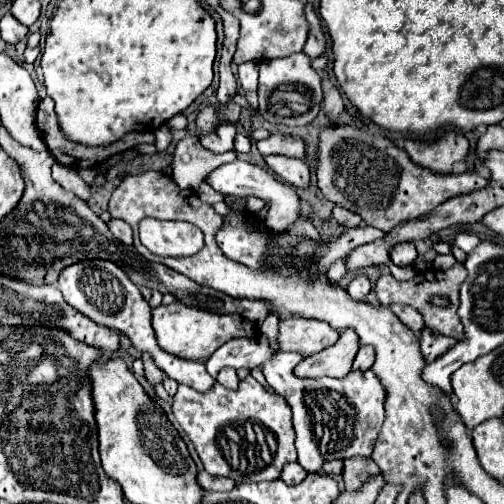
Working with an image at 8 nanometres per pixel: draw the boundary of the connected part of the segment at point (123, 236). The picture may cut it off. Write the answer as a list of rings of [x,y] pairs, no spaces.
[[[109,220],[107,222],[107,226],[109,226],[109,230],[111,230],[111,234],[117,238],[117,240],[121,240],[123,244],[131,244],[131,238],[133,238],[133,232],[131,232],[131,226],[127,224],[127,222],[123,222],[123,220]]]

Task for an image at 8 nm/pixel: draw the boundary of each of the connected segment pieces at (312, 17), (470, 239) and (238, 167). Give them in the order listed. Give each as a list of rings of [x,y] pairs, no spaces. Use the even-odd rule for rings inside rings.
[[[307,4],[307,8],[305,8],[305,18],[309,22],[309,40],[307,40],[305,48],[303,48],[303,52],[309,54],[311,58],[317,58],[317,56],[321,56],[325,52],[325,36],[321,32],[321,20],[315,14],[311,4]]]
[[[463,232],[463,234],[457,234],[457,238],[455,238],[455,246],[459,246],[463,252],[467,252],[467,254],[471,254],[477,246],[479,246],[479,236],[477,234],[467,234],[467,232]]]
[[[235,160],[231,164],[223,164],[223,166],[219,166],[217,170],[213,170],[207,176],[207,182],[217,192],[221,192],[223,196],[237,196],[237,198],[257,196],[257,198],[261,198],[265,202],[265,206],[267,206],[265,224],[275,232],[291,228],[291,224],[295,224],[301,218],[301,200],[299,200],[295,188],[279,182],[277,178],[267,174],[267,170],[263,170],[263,168],[255,166],[255,164],[249,164],[249,162],[243,162],[243,160]]]

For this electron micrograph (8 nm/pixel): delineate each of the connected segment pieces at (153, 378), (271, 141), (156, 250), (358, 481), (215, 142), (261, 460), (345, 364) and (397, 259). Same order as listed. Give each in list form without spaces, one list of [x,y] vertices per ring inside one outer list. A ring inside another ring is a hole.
[[[143,352],[143,366],[145,366],[145,380],[151,384],[151,386],[157,386],[159,382],[163,382],[163,372],[159,372],[159,368],[155,366],[155,362],[151,360],[151,356],[147,352]]]
[[[271,134],[267,140],[257,142],[257,148],[263,156],[269,154],[281,154],[281,156],[289,156],[289,158],[305,158],[305,140],[301,136],[293,136],[293,134]]]
[[[144,218],[139,223],[139,238],[150,252],[164,258],[191,256],[204,246],[201,230],[184,221]]]
[[[347,458],[345,460],[345,470],[343,470],[343,480],[345,480],[345,490],[347,492],[357,492],[359,486],[363,486],[371,476],[377,476],[381,470],[375,464],[375,460],[369,458]]]
[[[221,124],[213,134],[209,136],[201,136],[201,144],[203,148],[215,152],[215,154],[223,154],[227,150],[233,150],[233,138],[235,138],[237,130],[235,126],[229,124]]]
[[[247,376],[239,382],[237,390],[229,390],[219,382],[213,384],[207,392],[197,392],[195,388],[179,386],[173,396],[173,414],[189,440],[193,442],[205,470],[213,476],[225,476],[239,482],[259,482],[259,480],[277,480],[281,476],[281,468],[287,462],[297,460],[295,450],[295,432],[291,424],[291,408],[289,404],[275,392],[263,388],[253,376]]]
[[[347,328],[341,332],[339,340],[331,348],[325,348],[315,356],[307,356],[295,368],[295,374],[301,378],[321,378],[321,376],[343,378],[351,372],[355,352],[359,352],[359,346],[361,344],[357,332],[353,328]]]
[[[405,242],[405,244],[397,244],[393,250],[391,250],[391,260],[395,266],[411,266],[417,258],[417,250],[411,242]]]

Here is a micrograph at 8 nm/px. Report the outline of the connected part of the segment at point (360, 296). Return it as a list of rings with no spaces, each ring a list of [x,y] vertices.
[[[365,276],[353,278],[353,282],[347,288],[347,294],[355,300],[367,300],[367,294],[371,292],[371,282]]]

